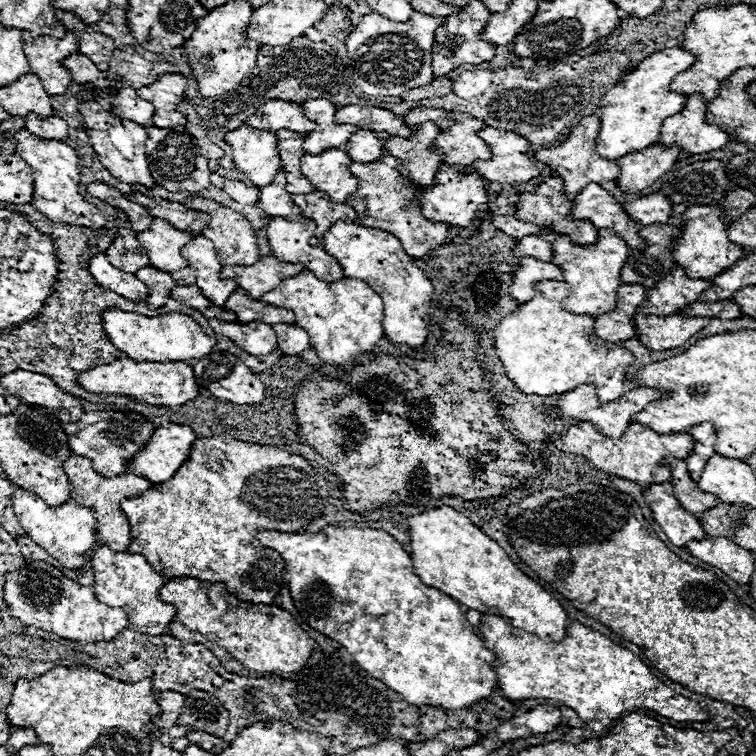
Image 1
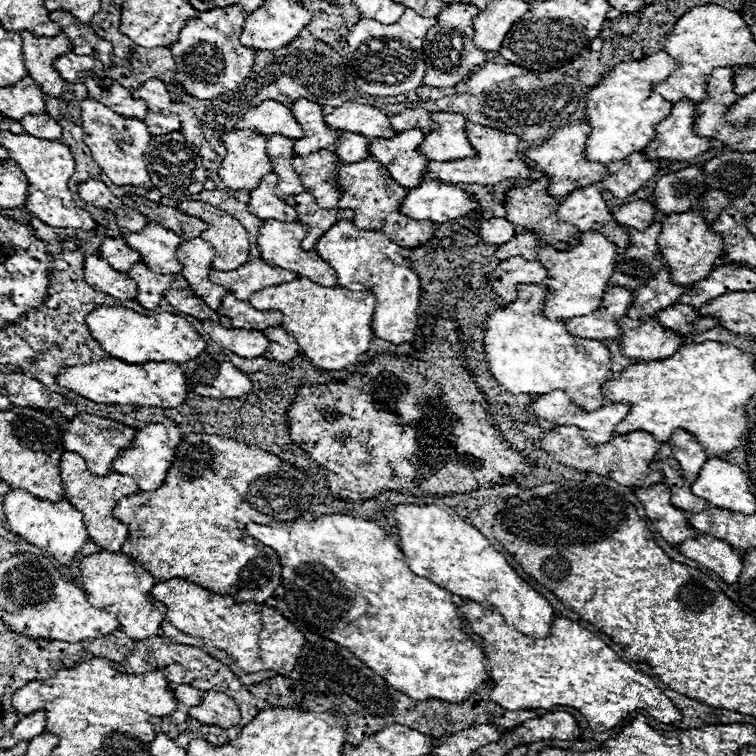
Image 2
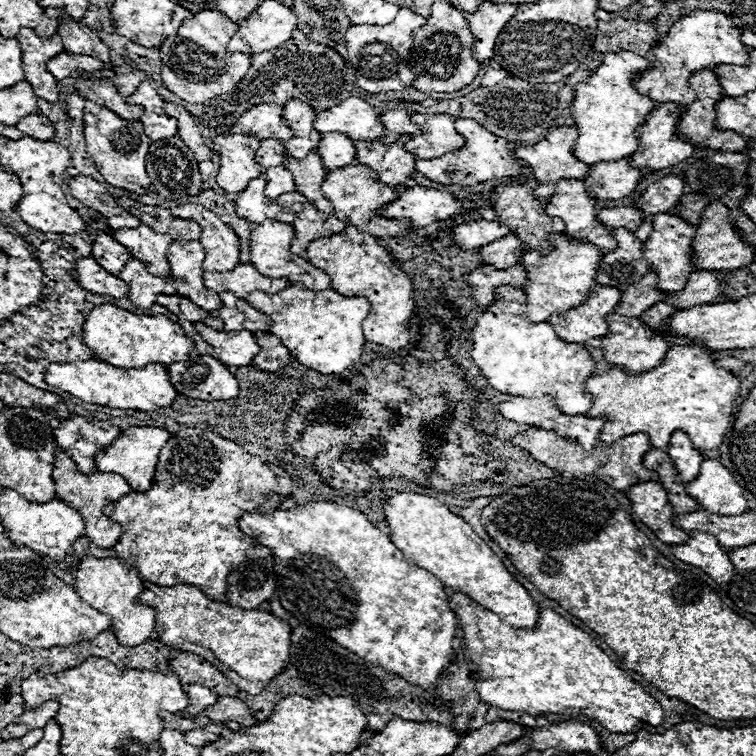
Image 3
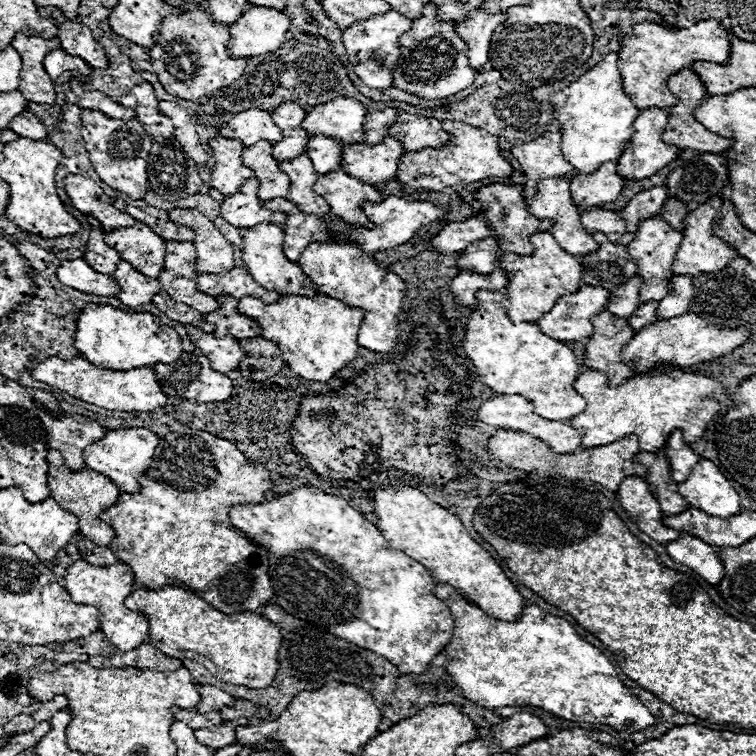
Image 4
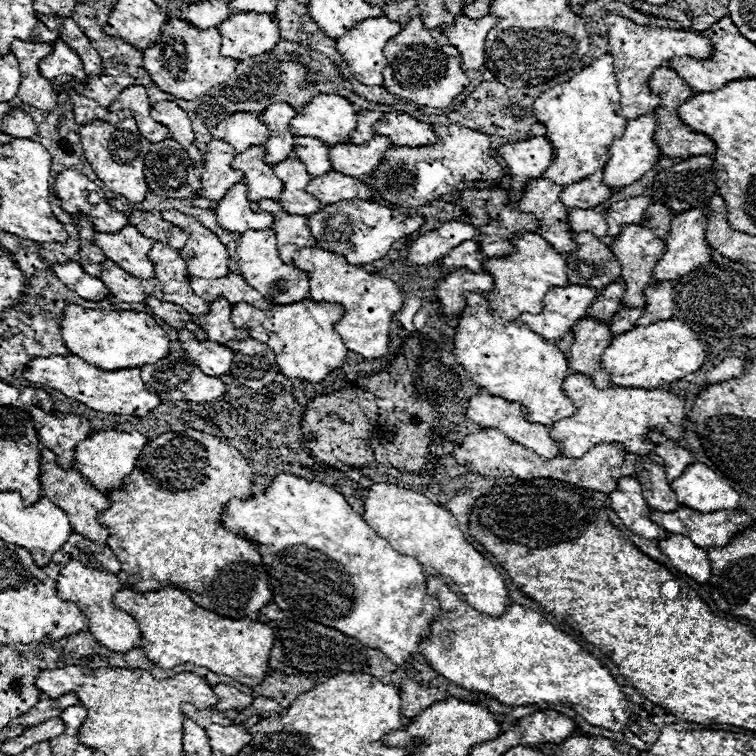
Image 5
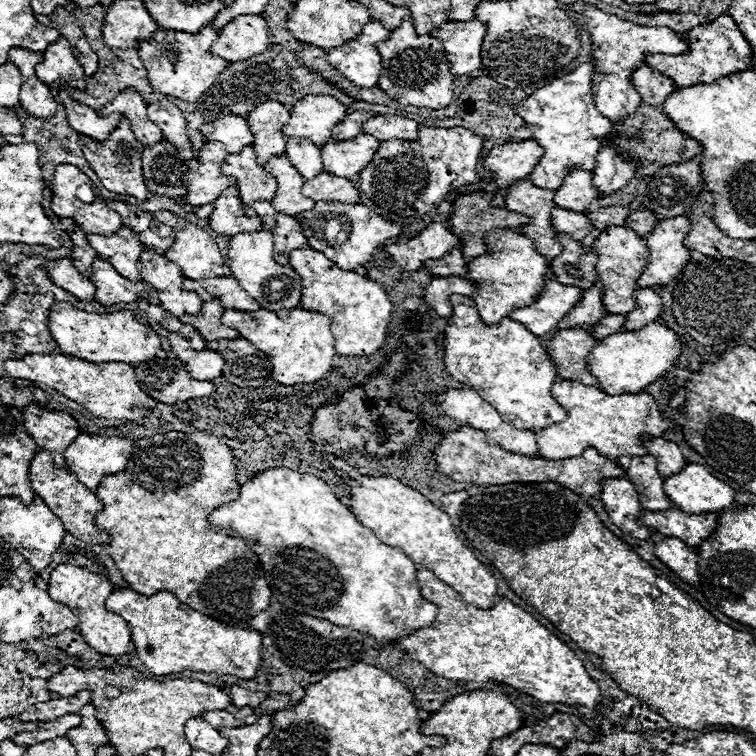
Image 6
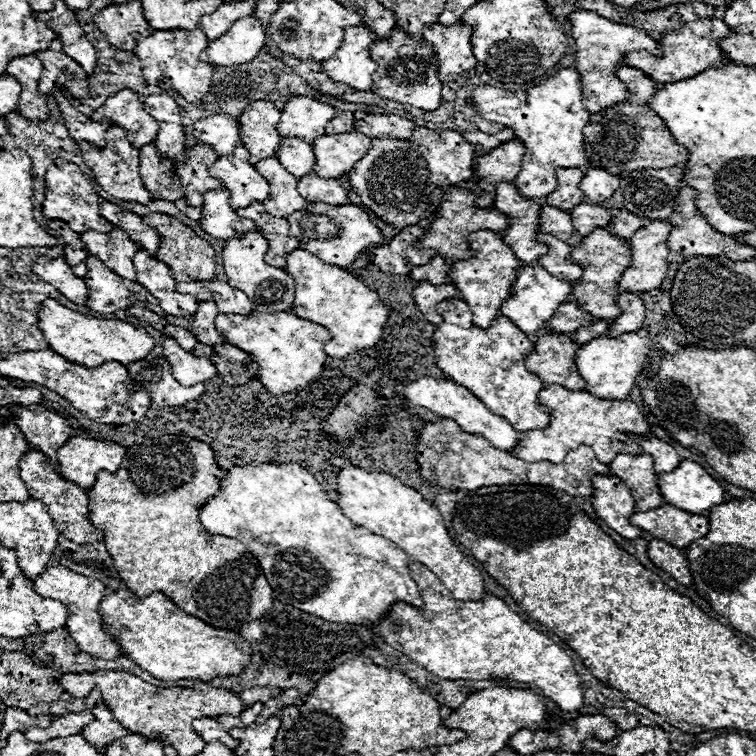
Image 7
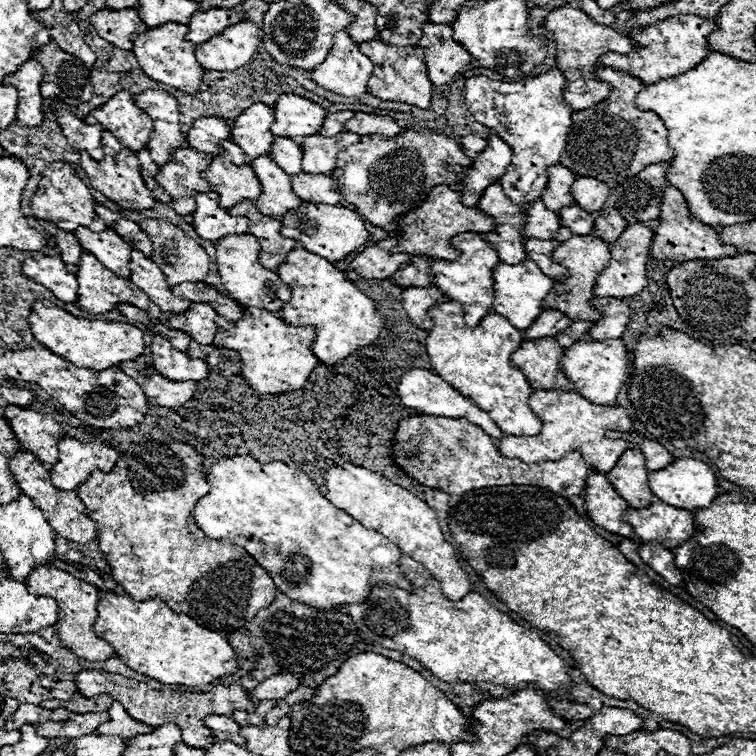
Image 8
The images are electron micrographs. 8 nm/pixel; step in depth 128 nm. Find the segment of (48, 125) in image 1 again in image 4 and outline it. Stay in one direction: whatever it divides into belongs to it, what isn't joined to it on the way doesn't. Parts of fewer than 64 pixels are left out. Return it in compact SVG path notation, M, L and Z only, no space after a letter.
M22 112L20 116L14 116L8 128L18 136L30 138L30 140L42 140L46 136L46 128L40 124L38 116L34 116L32 112Z

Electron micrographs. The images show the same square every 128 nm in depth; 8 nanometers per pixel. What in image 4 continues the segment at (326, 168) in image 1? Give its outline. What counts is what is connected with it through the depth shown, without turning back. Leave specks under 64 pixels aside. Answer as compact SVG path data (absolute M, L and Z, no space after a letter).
M302 154L298 158L280 162L278 168L290 178L290 192L286 196L290 202L294 202L302 212L308 214L316 214L316 216L330 214L328 202L312 190L318 174L314 172L314 166L308 156Z

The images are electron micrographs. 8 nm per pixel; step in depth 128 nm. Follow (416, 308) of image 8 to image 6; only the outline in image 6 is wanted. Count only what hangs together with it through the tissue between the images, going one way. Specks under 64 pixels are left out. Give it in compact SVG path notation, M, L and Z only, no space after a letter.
M450 276L450 278L432 278L432 282L424 288L424 302L440 316L440 318L450 318L452 316L452 306L448 298L452 294L462 294L462 296L472 296L474 288L472 282Z

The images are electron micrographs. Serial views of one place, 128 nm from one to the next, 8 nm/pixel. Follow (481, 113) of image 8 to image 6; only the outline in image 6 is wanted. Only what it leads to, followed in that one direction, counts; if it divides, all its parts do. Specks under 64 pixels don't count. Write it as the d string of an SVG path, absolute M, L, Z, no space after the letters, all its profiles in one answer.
M592 62L580 64L570 74L552 80L518 102L518 116L532 130L532 140L544 148L544 156L534 166L532 174L528 174L528 180L538 188L558 190L570 170L592 170L596 152L602 148L604 136L614 126L612 120L602 116L594 106L592 72Z

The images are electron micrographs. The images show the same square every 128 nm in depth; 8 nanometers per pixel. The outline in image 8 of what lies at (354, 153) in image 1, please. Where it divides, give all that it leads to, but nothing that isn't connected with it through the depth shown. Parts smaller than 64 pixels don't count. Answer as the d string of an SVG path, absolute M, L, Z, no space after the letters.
M276 138L268 156L286 172L286 174L298 174L302 170L302 146L294 140Z

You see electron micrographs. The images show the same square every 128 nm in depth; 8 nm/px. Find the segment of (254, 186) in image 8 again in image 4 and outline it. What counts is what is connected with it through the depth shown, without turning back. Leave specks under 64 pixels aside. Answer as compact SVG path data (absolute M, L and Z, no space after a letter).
M268 140L246 148L242 156L244 166L254 170L254 178L260 182L258 198L260 200L272 200L272 198L284 198L290 190L290 180L284 176L284 172L278 170L278 160L272 156L272 144Z

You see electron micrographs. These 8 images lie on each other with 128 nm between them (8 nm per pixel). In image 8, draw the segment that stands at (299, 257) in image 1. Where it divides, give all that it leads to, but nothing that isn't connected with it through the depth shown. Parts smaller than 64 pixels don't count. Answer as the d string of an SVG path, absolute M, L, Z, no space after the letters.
M252 234L224 236L224 240L216 242L218 274L220 274L224 288L242 306L256 306L256 308L262 308L268 312L276 312L290 300L290 288L284 286L284 282L278 278L276 272L272 272L260 264L258 252L260 252L260 244L258 244L256 236L252 236Z

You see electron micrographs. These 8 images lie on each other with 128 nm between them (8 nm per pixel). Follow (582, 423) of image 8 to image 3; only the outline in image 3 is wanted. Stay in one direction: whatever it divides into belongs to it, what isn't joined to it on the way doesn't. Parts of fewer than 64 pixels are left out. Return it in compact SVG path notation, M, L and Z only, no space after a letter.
M672 346L668 350L664 362L646 372L628 376L622 368L610 368L610 372L604 372L604 374L600 372L600 374L594 374L590 380L586 380L584 388L592 396L592 408L586 416L588 418L608 416L608 422L604 424L604 428L598 434L598 440L604 446L608 446L628 434L644 432L644 434L648 434L652 448L666 448L672 432L682 430L688 434L688 438L692 440L692 444L696 448L718 448L722 444L722 436L732 426L734 398L740 390L740 380L734 374L726 372L724 368L718 368L710 360L710 352L704 352L698 346Z

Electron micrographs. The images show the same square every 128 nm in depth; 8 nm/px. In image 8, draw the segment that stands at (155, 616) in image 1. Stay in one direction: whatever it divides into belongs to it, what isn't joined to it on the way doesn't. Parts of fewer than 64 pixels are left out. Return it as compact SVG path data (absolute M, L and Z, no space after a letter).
M54 566L36 568L34 572L30 572L30 576L24 580L24 584L30 592L50 596L56 600L58 616L60 616L60 620L56 622L56 632L58 632L58 640L64 648L68 648L72 654L76 654L78 658L84 658L84 660L108 660L114 654L112 646L92 632L92 622L96 620L96 604L100 600L100 596L98 596L100 592L94 586L90 586Z

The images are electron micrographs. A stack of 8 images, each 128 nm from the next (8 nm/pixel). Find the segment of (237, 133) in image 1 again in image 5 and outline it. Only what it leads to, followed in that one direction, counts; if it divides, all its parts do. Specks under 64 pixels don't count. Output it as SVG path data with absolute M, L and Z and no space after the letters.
M210 140L206 148L206 162L204 172L200 176L200 190L198 194L208 200L222 200L224 194L240 182L244 176L240 172L232 170L232 158L236 156L236 150L230 144L224 144L224 140Z

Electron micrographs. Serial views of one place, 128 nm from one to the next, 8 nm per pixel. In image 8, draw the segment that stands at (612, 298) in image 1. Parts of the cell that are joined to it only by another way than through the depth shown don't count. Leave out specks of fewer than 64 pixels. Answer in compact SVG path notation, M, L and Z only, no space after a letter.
M464 232L464 236L454 236L452 238L454 250L462 252L458 260L436 260L430 266L430 276L432 284L438 286L450 300L462 304L464 308L464 324L466 326L476 326L486 314L492 312L492 302L494 302L494 282L492 282L492 268L500 262L496 260L496 252L492 252L492 246L484 242L482 236L476 236L472 232Z

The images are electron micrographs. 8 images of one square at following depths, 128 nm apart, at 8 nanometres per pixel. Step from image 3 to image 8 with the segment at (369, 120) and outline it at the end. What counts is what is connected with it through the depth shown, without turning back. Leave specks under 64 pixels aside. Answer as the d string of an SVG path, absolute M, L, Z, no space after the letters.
M280 94L274 104L274 114L276 120L270 132L274 136L286 138L302 138L318 134L326 118L326 110L322 106L296 94Z

